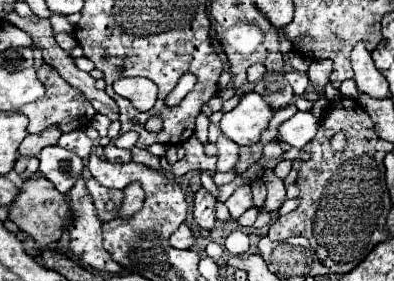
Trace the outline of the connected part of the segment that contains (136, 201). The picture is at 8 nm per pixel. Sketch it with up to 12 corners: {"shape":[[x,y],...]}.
{"shape":[[138,183],[124,189],[120,217],[142,209],[144,191]]}

